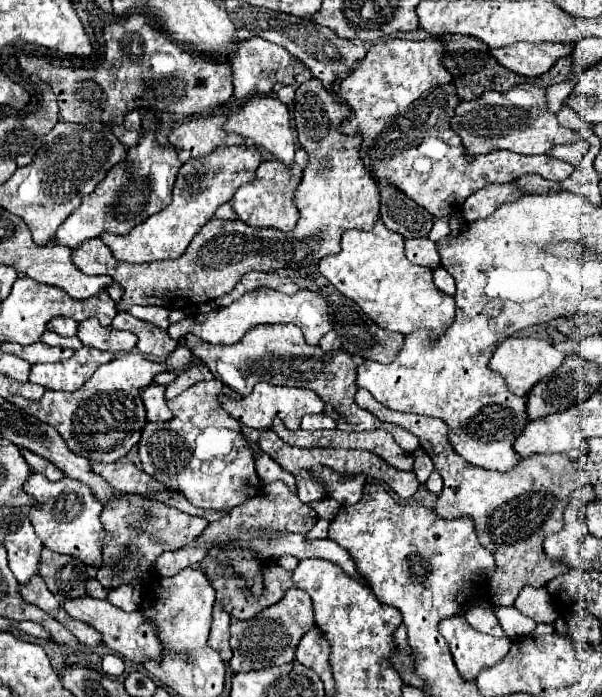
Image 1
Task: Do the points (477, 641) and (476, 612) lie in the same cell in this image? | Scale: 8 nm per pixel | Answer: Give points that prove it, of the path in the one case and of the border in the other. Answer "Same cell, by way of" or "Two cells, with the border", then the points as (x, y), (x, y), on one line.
Two cells, with the border (463, 615), (463, 617), (466, 619), (466, 622), (472, 628), (475, 628), (480, 632), (485, 632), (486, 634), (495, 637), (506, 636)

